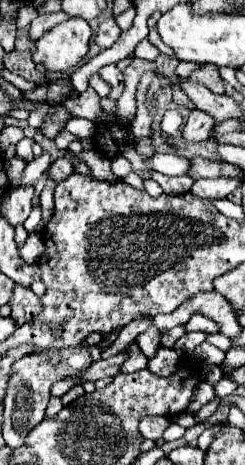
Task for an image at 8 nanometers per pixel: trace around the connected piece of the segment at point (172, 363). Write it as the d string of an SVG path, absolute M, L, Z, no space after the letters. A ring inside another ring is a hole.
M160 348L158 354L148 360L148 370L158 376L170 376L178 368L178 364L180 364L180 356L176 350Z

